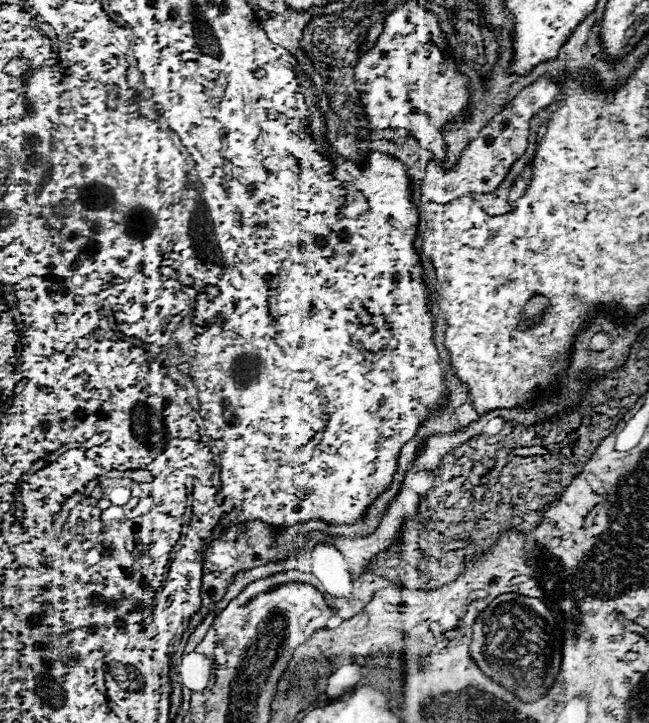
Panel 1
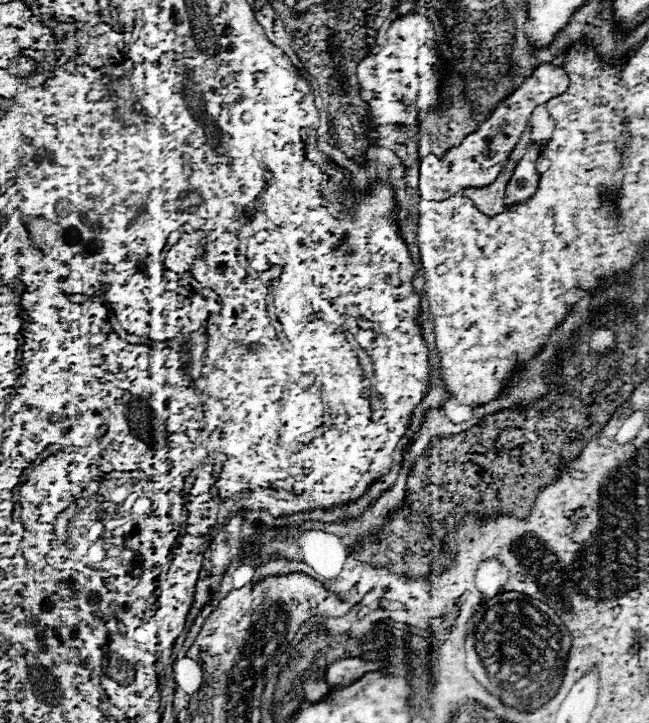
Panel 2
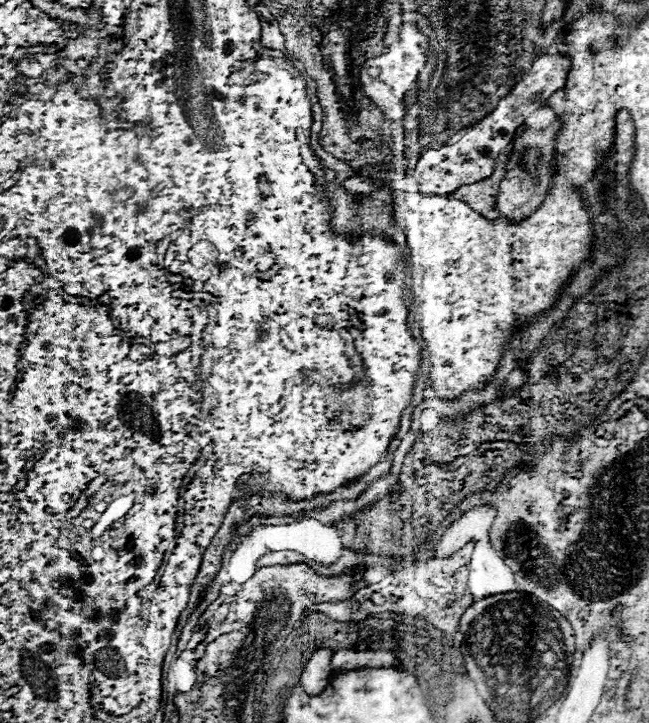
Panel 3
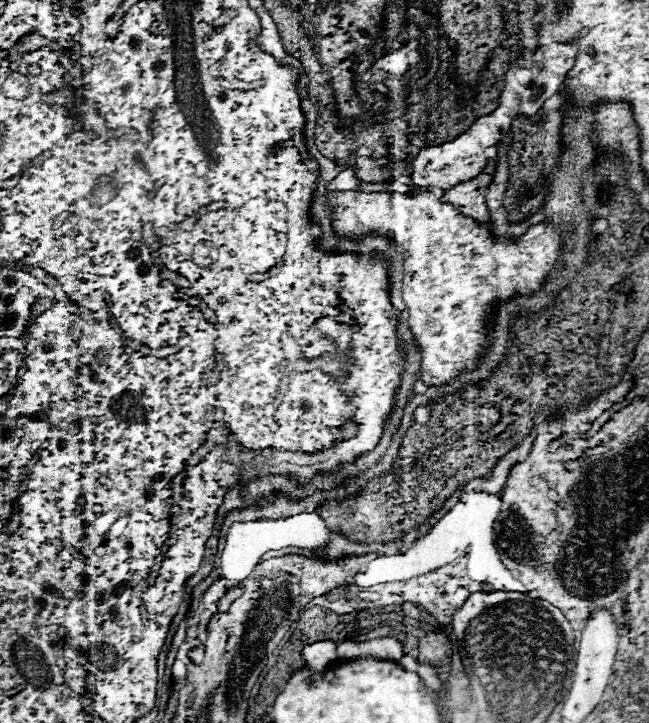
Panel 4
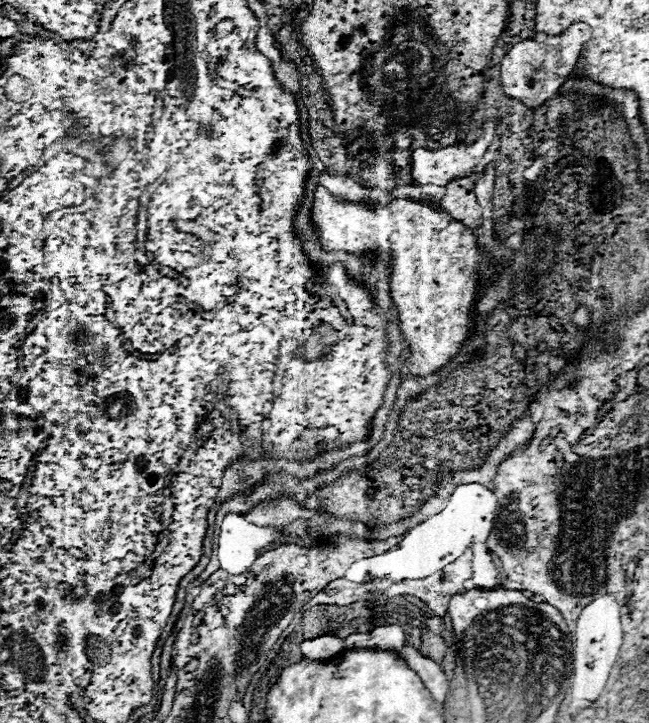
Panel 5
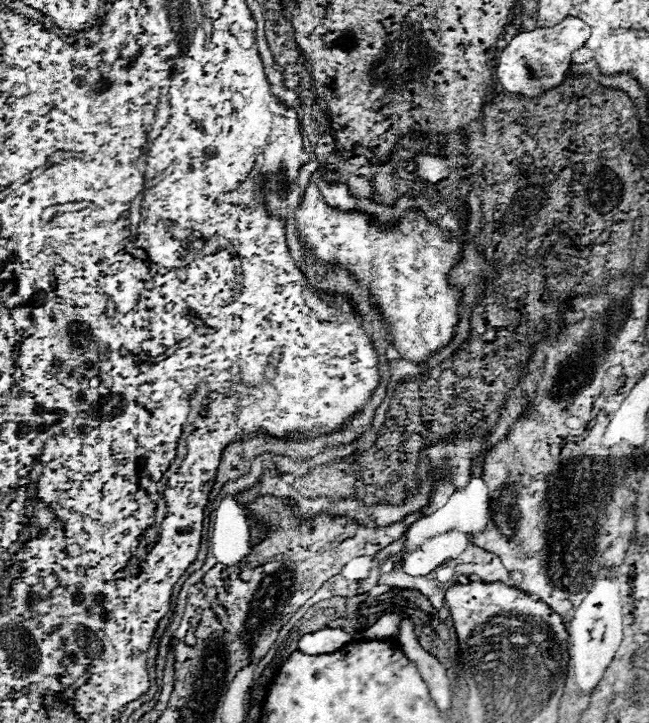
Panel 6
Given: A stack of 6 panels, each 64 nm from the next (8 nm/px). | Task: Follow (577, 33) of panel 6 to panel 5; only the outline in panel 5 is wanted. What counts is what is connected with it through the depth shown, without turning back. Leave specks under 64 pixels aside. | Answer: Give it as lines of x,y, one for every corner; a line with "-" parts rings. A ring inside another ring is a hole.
574,22
566,32
556,36
546,36
544,42
536,40
520,40
510,48
510,52
502,58
500,64
500,78
502,90
510,98
522,100
526,106
540,106
544,100
552,98
558,88
566,82
568,74
576,66
576,58
582,50
582,44
590,38
588,24

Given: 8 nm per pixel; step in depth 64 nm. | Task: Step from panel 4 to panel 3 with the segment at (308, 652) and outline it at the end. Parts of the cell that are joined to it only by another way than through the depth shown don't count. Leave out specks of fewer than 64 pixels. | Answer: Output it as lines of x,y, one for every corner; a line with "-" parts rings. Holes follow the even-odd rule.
316,648
306,664
304,674
300,676
300,682
308,694
320,694
330,678
330,660
332,650
330,648

